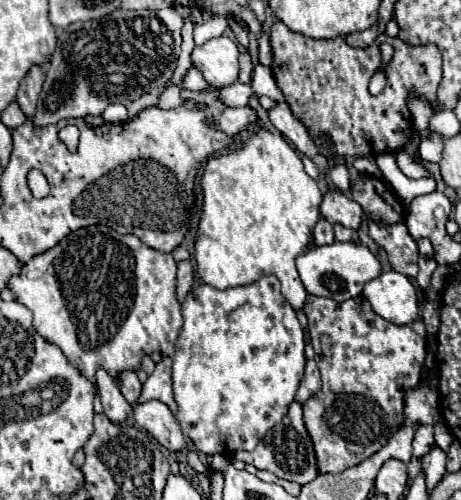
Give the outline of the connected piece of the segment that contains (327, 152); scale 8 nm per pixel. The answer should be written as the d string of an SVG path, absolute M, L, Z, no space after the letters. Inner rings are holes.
M283 22L269 28L273 50L273 76L281 88L285 102L293 116L303 122L325 158L331 156L371 156L397 154L411 140L413 118L409 112L409 98L419 96L435 104L435 94L441 74L441 54L435 44L411 46L401 38L391 38L395 56L385 66L387 86L381 94L369 94L369 78L381 68L379 46L387 42L387 34L379 34L367 48L353 48L343 36L333 40L313 40L291 32Z

